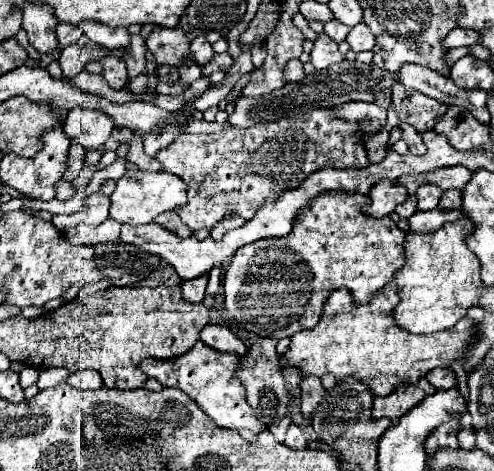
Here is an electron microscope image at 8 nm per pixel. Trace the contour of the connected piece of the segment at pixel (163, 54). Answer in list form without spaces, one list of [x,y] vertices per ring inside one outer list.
[[[155,27],[155,31],[145,39],[147,51],[153,55],[157,69],[161,65],[181,65],[189,57],[189,41],[183,29],[163,29]]]

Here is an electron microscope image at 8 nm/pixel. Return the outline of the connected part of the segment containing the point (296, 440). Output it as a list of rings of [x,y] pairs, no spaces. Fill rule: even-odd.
[[[291,423],[291,427],[289,427],[289,431],[287,431],[285,445],[291,447],[291,449],[305,449],[305,447],[307,447],[307,441],[305,441],[301,429],[299,429],[297,425],[293,425],[293,423]]]

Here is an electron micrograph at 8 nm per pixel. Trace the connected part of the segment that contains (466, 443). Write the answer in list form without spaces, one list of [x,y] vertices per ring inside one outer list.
[[[471,427],[459,431],[457,439],[459,439],[459,447],[461,449],[473,449],[475,447],[475,435],[473,435],[473,429]]]

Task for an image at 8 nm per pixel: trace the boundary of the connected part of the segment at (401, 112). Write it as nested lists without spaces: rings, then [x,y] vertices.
[[[401,85],[393,87],[393,103],[401,121],[413,125],[419,133],[433,129],[437,115],[445,113],[445,105],[429,99],[427,95]]]

